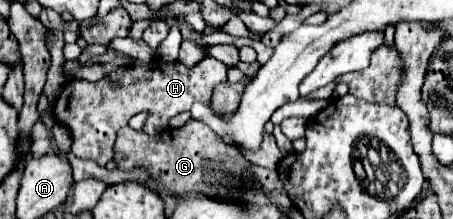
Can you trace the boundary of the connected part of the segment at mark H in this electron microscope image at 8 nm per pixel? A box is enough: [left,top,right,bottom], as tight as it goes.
[53,57,227,165]

